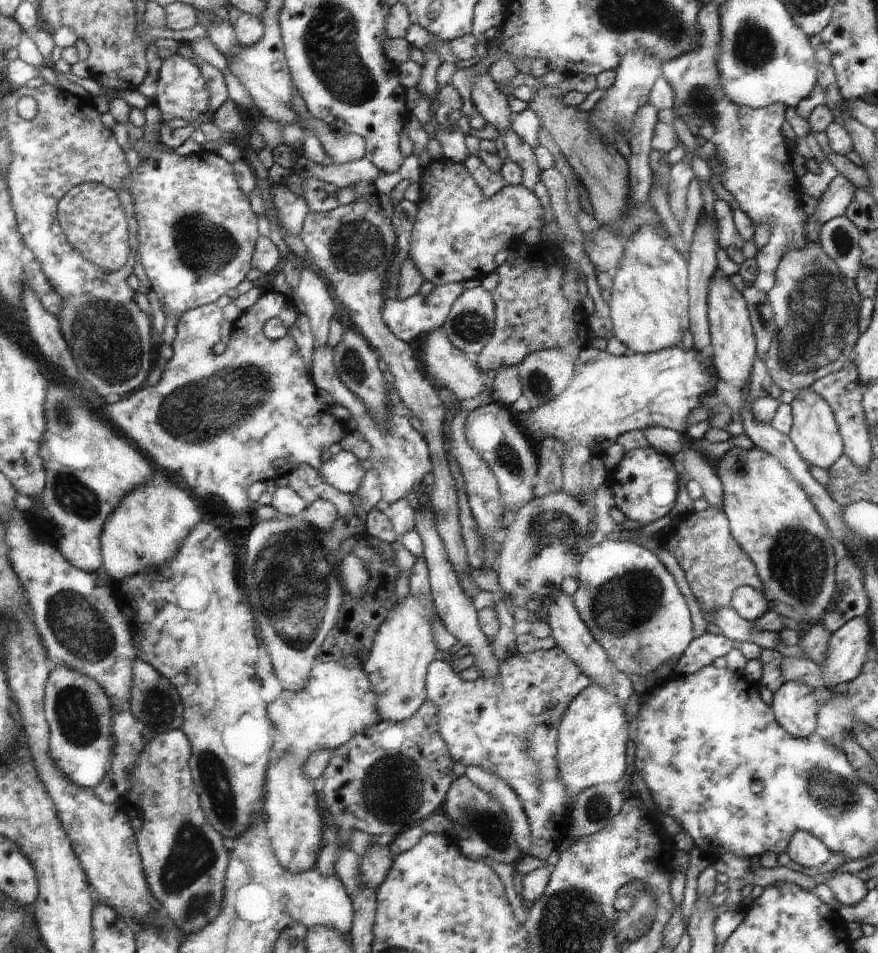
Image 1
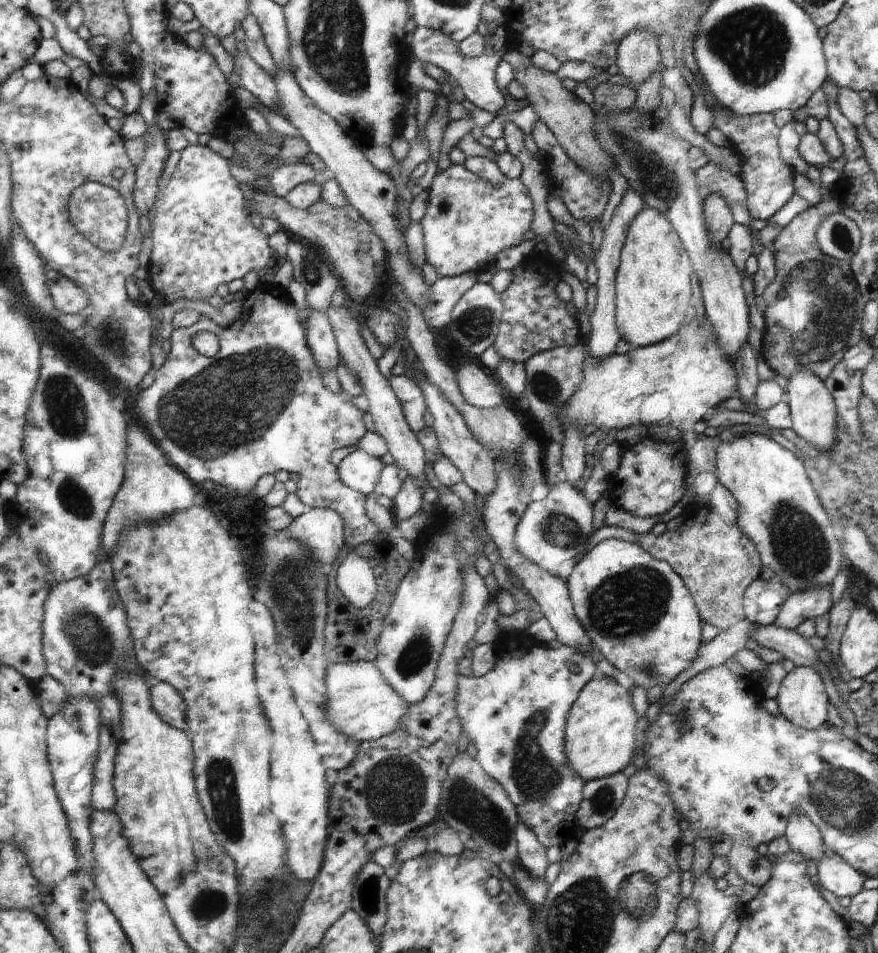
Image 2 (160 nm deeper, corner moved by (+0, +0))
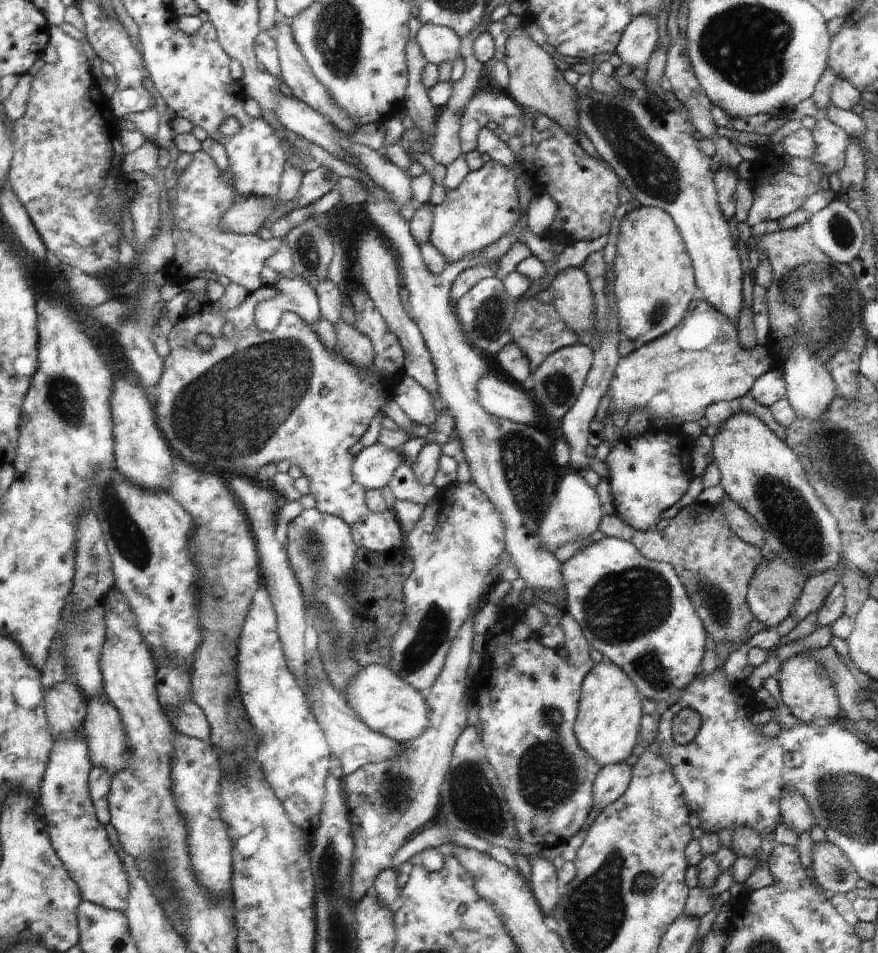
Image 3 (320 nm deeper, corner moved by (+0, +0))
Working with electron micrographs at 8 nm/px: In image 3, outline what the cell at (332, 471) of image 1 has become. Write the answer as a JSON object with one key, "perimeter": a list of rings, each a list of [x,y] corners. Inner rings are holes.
{"perimeter":[[[376,442],[356,455],[353,477],[364,487],[382,489],[403,461],[404,456],[400,450],[389,449]]]}

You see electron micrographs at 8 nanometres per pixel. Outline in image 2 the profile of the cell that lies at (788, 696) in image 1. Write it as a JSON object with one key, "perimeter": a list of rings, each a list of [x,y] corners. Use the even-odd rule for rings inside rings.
{"perimeter":[[[794,667],[781,682],[776,700],[778,701],[781,714],[797,727],[804,727],[806,730],[816,730],[820,725],[828,724],[826,713],[830,702],[824,689],[824,683],[818,676],[816,668]]]}

